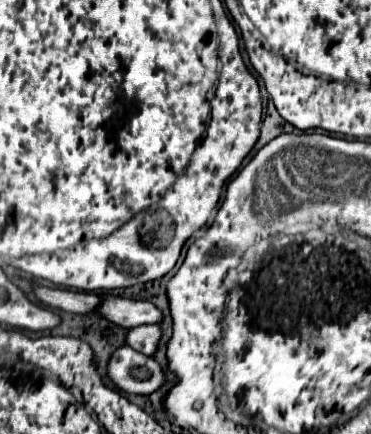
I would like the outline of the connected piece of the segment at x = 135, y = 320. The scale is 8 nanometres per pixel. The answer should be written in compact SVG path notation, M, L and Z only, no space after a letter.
M102 296L102 308L98 308L98 314L106 316L110 322L124 326L124 328L136 328L142 324L160 324L162 312L152 304L144 300L126 300L116 296Z

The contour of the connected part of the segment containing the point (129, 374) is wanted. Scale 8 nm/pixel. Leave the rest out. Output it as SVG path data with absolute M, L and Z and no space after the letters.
M122 346L112 354L108 376L120 390L140 396L150 396L166 382L162 366L152 356L144 356L130 346Z

